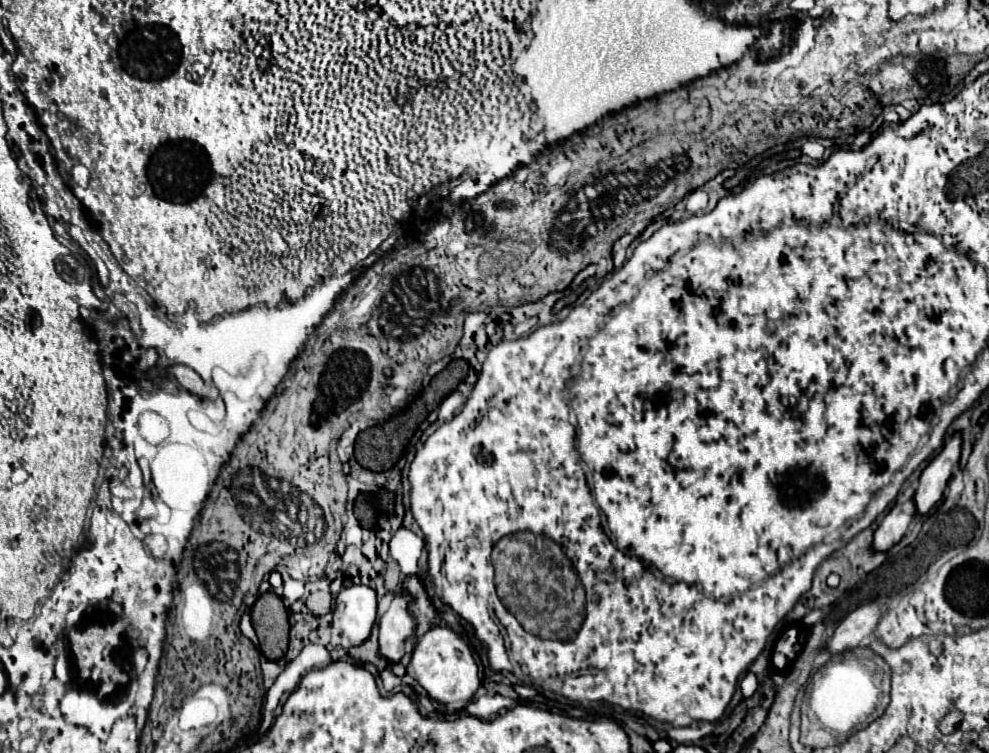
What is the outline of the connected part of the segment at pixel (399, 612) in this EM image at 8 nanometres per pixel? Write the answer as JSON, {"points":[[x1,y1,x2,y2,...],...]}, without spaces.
{"points":[[395,594,389,610,379,620,379,656,395,664,405,654,405,642,415,632,415,620,409,614,409,594]]}

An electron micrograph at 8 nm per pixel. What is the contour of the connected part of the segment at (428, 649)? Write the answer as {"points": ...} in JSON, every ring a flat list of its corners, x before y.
{"points":[[433,628,421,638,421,642,417,642,407,674,413,676,421,688,425,688,431,700,443,706,451,706,455,702,459,706,467,704,479,688,479,670,471,656,471,646,449,628]]}

